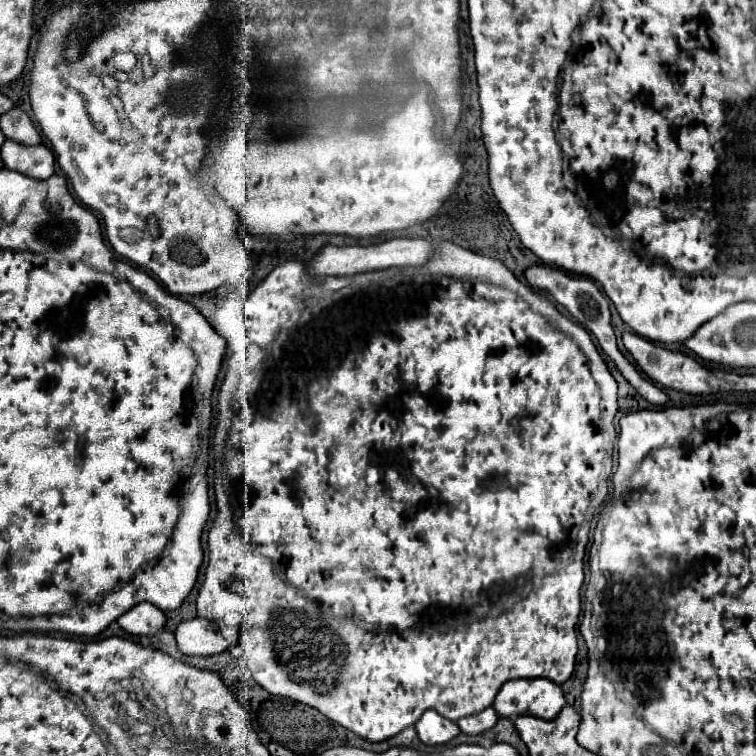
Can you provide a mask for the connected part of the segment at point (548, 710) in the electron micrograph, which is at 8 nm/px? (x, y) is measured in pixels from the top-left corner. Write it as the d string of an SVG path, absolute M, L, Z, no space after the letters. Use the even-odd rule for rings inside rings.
M515 679L503 685L499 695L493 701L493 709L501 717L519 717L519 715L537 715L551 721L557 717L565 697L559 685L547 679Z

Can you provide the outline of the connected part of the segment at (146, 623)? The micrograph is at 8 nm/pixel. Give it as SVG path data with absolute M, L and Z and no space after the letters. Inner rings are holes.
M137 603L117 619L119 627L131 635L155 635L165 625L165 615L151 603Z

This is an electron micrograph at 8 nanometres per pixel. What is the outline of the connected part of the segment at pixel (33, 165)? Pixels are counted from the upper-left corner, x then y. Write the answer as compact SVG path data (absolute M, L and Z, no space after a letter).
M5 141L1 147L1 159L7 169L19 171L33 179L49 179L55 169L53 153L45 145L15 145Z

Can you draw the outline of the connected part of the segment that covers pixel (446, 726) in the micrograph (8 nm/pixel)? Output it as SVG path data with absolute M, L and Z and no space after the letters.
M427 711L423 713L423 717L415 723L417 735L425 745L441 745L451 741L453 737L457 737L461 733L461 729L457 727L457 723L441 717L435 711Z

